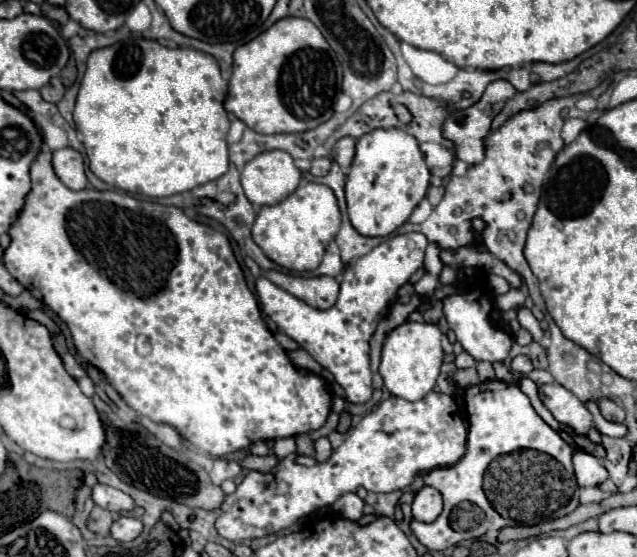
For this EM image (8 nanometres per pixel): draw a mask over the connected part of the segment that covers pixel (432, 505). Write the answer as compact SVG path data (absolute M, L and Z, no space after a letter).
M424 486L416 492L416 498L412 502L412 514L420 522L434 522L442 512L442 494L436 488Z

